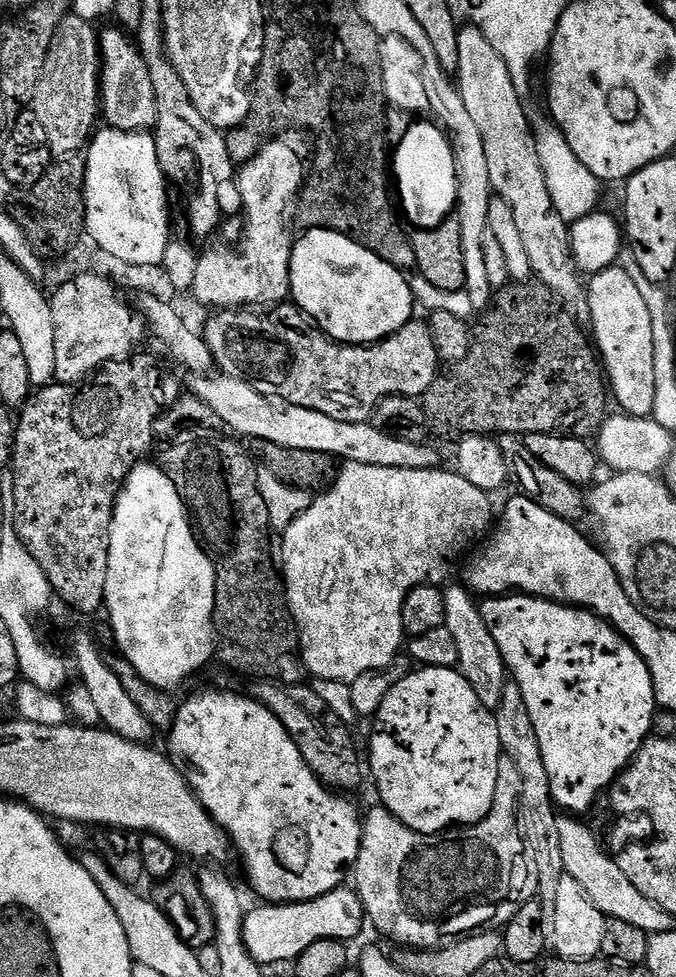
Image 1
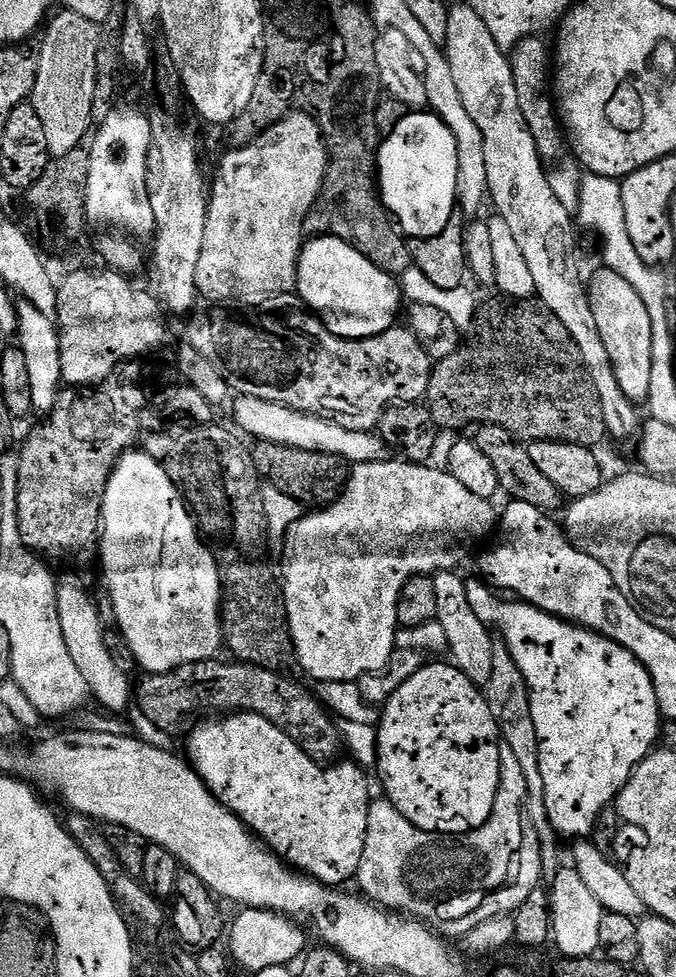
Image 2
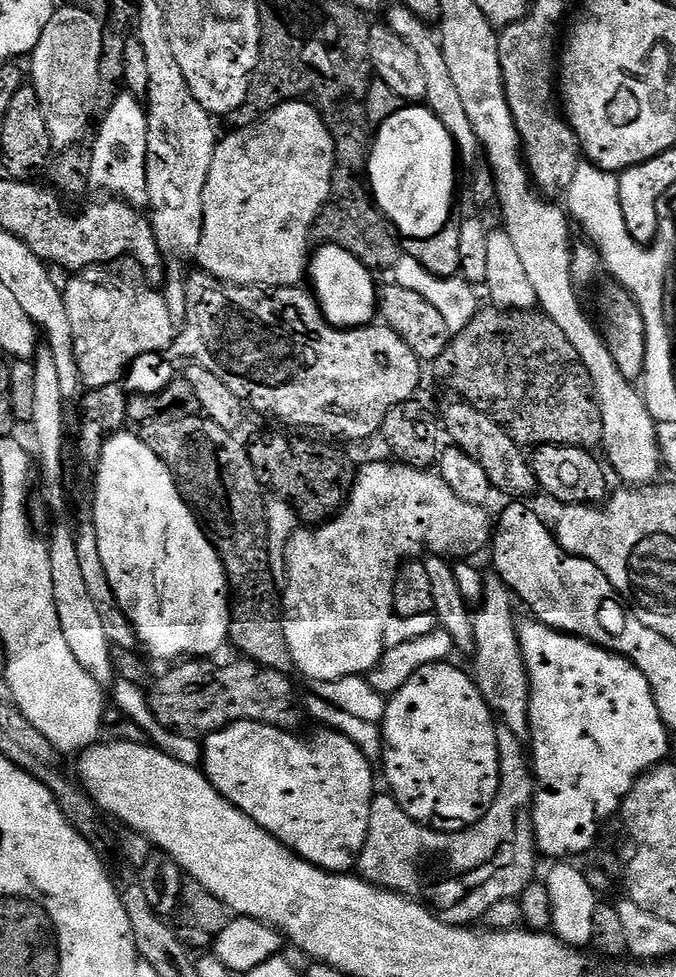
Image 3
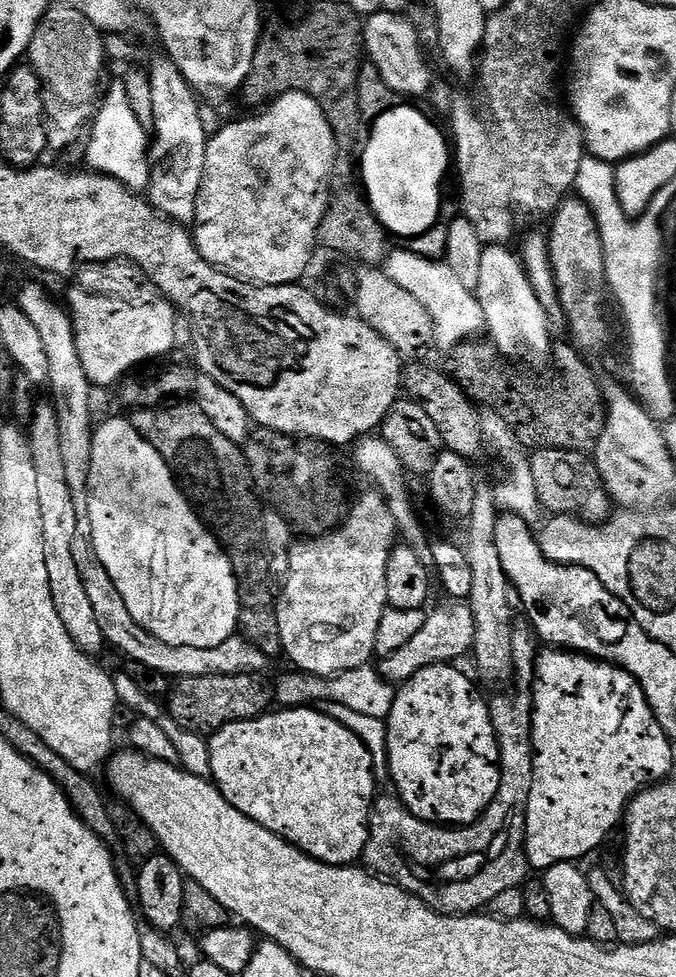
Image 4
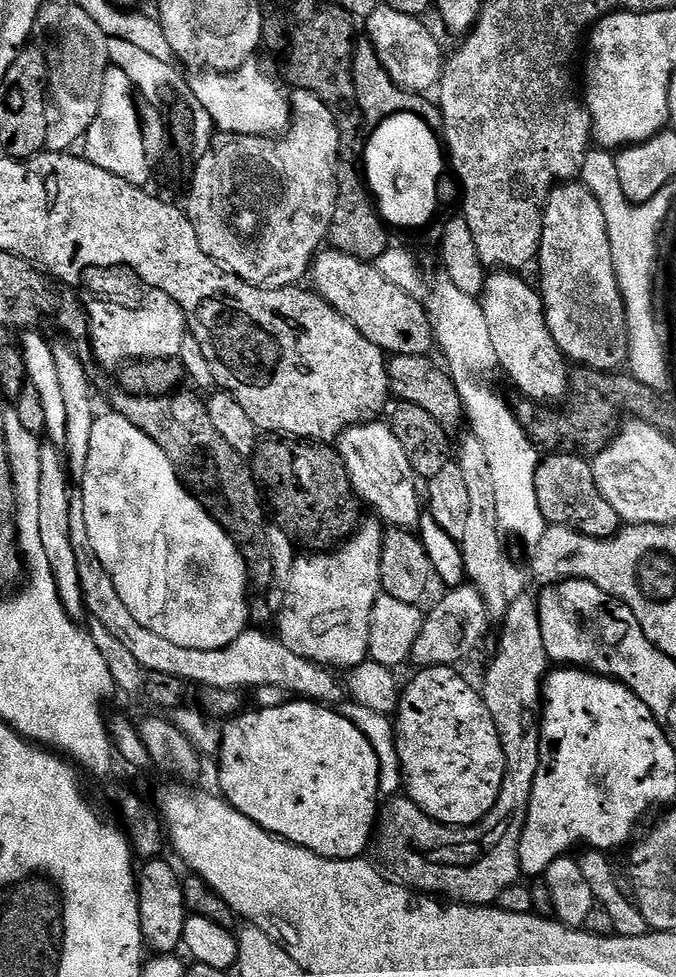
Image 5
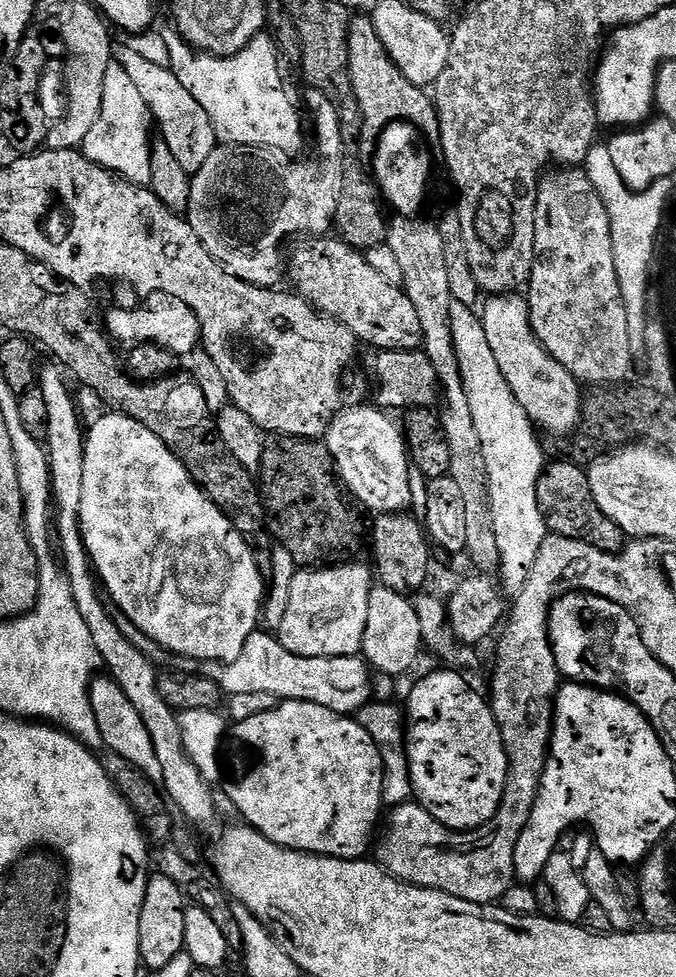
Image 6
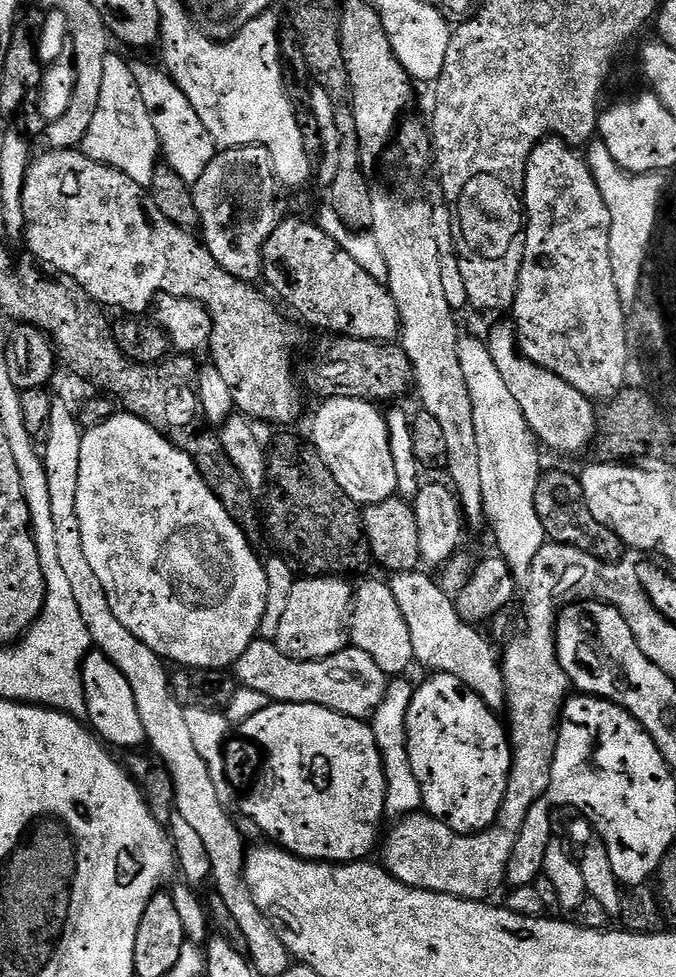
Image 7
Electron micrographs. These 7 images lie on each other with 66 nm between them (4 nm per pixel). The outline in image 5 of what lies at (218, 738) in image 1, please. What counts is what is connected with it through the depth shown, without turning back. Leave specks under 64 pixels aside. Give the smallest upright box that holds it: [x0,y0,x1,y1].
[218,698,380,860]

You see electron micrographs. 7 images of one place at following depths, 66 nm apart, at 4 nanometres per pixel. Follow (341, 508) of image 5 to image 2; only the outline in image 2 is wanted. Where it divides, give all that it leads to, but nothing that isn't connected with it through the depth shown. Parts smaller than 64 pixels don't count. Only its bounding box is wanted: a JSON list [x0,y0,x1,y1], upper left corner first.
[250,440,349,510]

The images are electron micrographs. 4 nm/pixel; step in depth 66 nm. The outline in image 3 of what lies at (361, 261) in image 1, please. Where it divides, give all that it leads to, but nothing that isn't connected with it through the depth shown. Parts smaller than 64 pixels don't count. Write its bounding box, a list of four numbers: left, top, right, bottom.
[310,243,378,328]

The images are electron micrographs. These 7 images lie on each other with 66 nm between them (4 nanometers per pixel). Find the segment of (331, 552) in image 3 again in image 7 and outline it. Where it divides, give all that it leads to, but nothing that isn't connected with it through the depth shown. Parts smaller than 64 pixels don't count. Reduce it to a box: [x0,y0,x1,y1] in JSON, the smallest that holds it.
[274,576,354,660]

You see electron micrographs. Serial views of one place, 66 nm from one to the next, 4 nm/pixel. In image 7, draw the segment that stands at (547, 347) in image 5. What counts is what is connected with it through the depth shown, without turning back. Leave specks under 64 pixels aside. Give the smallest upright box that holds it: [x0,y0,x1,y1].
[486,323,598,452]

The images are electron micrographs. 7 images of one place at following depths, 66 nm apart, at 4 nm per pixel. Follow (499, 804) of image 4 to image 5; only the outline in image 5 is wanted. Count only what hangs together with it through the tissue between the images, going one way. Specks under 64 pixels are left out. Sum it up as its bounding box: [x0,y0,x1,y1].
[374,594,550,906]

